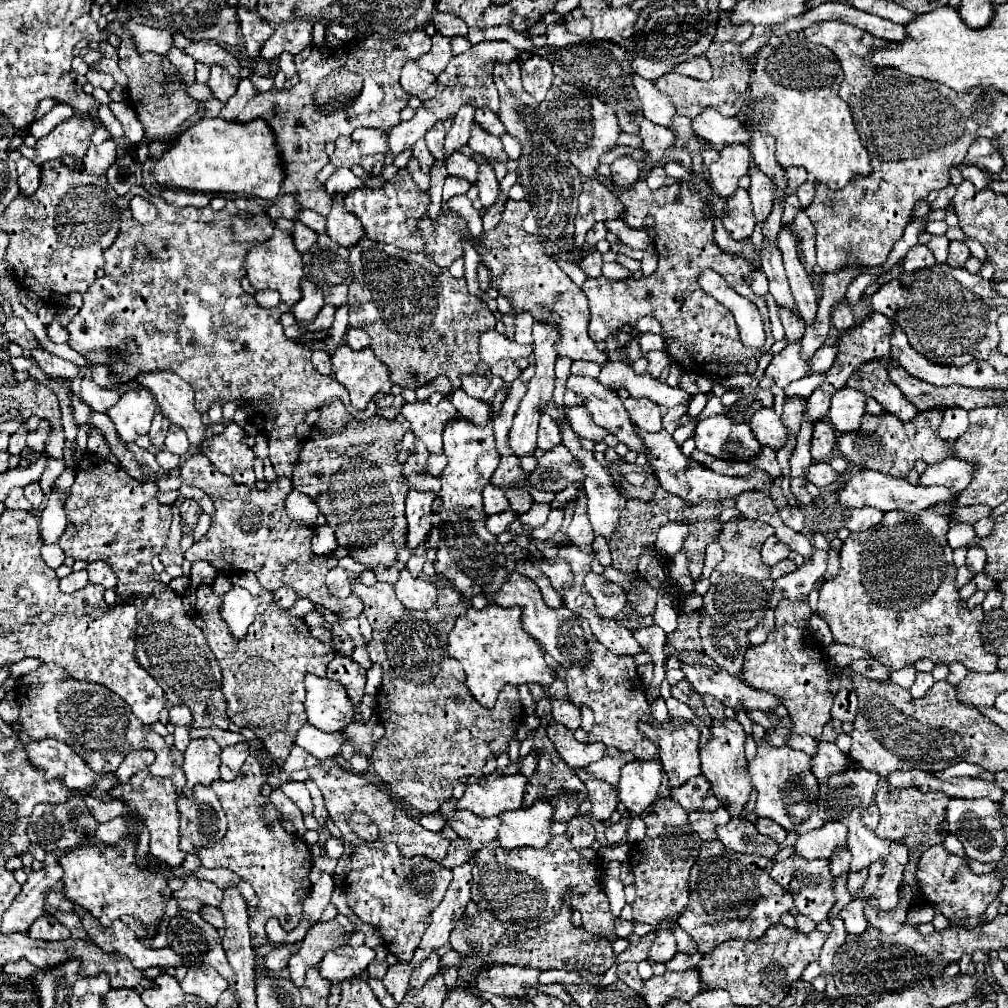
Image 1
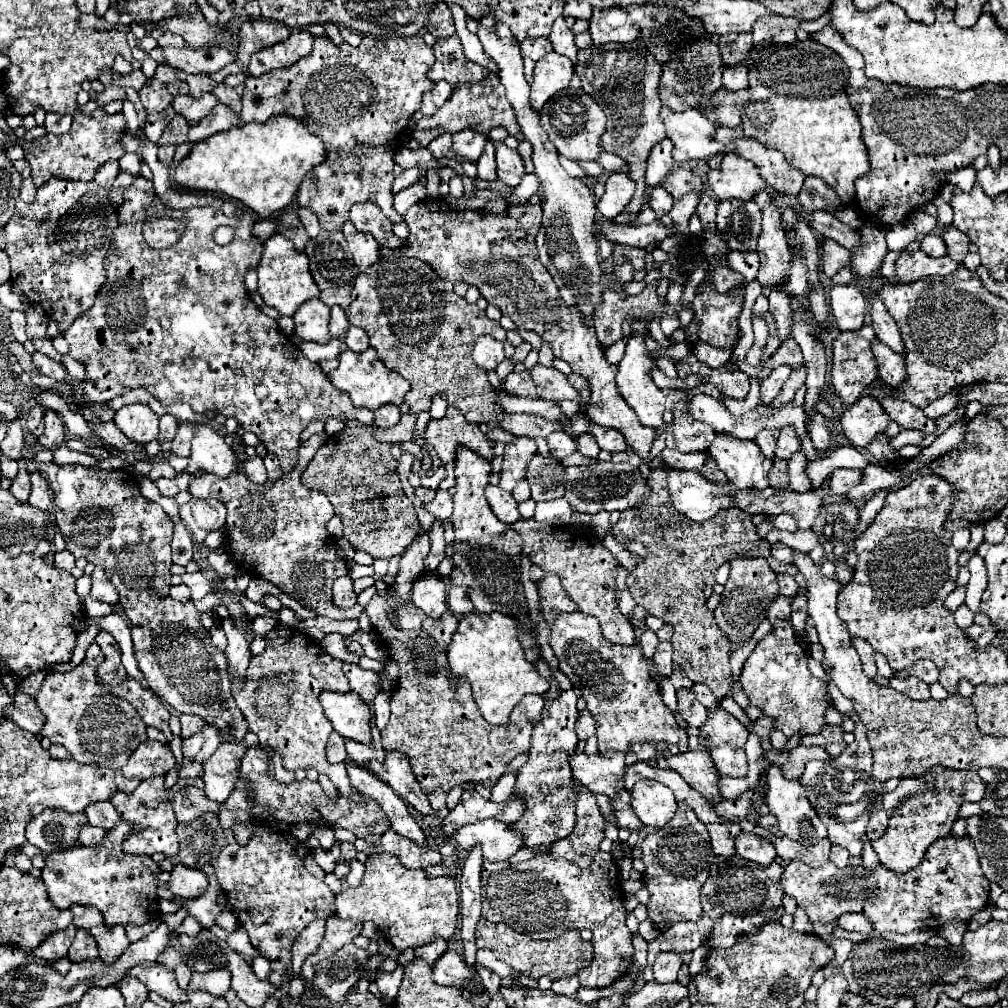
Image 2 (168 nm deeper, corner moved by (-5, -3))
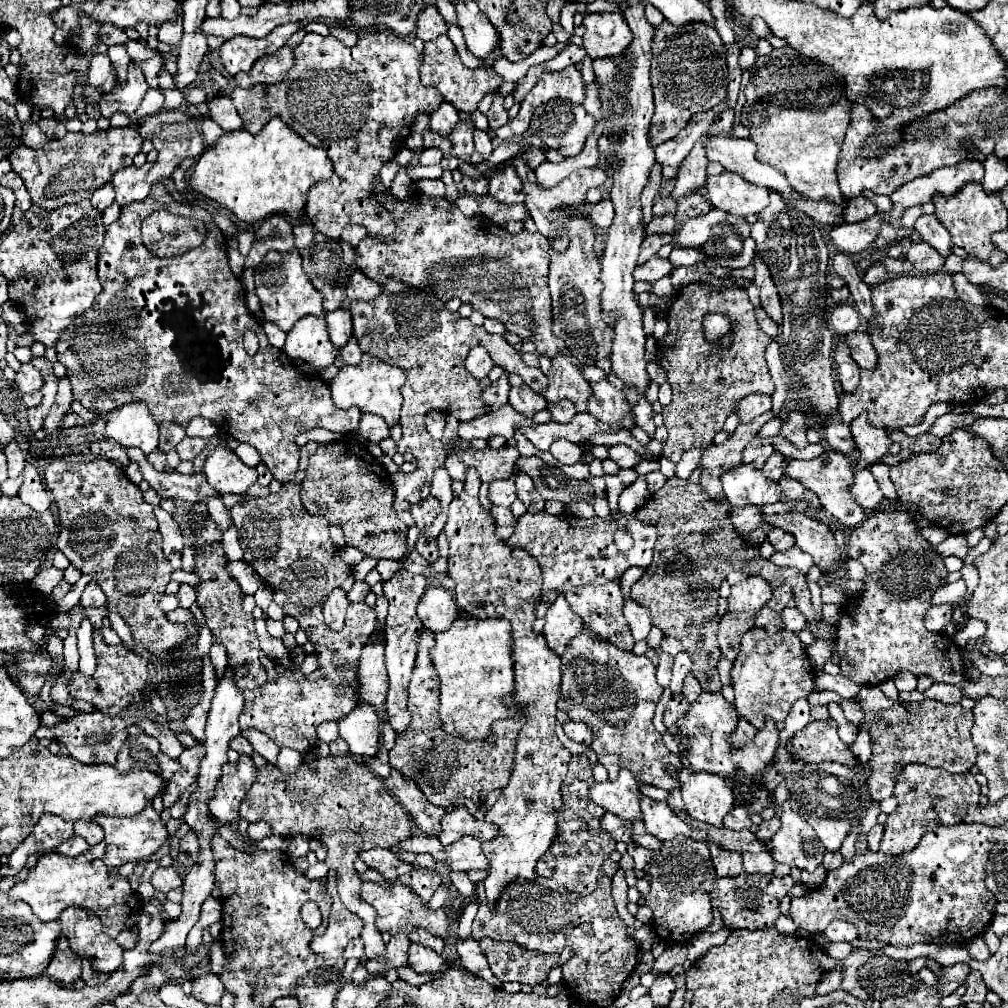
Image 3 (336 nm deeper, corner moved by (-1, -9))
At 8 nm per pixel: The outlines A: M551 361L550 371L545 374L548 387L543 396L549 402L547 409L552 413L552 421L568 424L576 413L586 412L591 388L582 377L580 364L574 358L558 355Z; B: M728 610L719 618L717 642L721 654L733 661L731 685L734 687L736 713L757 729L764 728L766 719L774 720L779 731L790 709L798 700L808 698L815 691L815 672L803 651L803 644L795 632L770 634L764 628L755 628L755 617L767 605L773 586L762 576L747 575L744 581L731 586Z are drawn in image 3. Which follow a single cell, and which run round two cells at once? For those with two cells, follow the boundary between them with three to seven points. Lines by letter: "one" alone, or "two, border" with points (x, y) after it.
A: two, border (549, 403), (567, 398), (574, 404), (577, 412)
B: two, border (754, 627), (741, 638), (739, 652), (733, 661)

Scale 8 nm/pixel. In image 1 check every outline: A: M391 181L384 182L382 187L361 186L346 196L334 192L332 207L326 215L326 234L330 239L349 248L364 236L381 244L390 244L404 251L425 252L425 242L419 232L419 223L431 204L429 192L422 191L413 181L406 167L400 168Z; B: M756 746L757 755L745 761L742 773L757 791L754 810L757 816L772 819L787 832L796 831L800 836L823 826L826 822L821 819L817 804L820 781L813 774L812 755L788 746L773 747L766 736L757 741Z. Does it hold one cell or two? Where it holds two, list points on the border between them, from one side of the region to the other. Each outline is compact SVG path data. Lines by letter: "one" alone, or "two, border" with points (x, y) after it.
A: two, border (344, 196), (343, 205), (357, 217), (364, 235)
B: one

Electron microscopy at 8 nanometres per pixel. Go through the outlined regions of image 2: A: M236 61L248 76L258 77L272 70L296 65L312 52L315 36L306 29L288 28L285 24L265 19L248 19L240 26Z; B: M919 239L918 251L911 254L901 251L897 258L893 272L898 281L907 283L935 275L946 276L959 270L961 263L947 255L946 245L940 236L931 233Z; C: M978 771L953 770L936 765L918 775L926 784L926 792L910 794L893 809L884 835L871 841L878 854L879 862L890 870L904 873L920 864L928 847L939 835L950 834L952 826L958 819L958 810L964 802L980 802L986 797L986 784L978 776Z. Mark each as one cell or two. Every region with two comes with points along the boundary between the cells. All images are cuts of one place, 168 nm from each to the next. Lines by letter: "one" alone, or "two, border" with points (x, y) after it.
A: two, border (292, 30), (282, 41), (254, 52), (250, 56), (245, 69)
B: two, border (919, 249), (931, 257), (946, 255)
C: one

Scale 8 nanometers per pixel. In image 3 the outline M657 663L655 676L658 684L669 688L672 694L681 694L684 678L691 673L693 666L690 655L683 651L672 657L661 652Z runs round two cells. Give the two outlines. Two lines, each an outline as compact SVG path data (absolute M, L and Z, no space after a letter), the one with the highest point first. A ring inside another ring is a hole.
M680 652L673 657L673 670L667 687L672 694L681 694L684 678L691 673L692 666L693 662L687 652Z
M661 652L661 654L658 655L657 663L658 665L655 666L657 682L660 686L663 686L663 688L667 688L670 684L671 673L673 670L673 657L670 656L670 654Z

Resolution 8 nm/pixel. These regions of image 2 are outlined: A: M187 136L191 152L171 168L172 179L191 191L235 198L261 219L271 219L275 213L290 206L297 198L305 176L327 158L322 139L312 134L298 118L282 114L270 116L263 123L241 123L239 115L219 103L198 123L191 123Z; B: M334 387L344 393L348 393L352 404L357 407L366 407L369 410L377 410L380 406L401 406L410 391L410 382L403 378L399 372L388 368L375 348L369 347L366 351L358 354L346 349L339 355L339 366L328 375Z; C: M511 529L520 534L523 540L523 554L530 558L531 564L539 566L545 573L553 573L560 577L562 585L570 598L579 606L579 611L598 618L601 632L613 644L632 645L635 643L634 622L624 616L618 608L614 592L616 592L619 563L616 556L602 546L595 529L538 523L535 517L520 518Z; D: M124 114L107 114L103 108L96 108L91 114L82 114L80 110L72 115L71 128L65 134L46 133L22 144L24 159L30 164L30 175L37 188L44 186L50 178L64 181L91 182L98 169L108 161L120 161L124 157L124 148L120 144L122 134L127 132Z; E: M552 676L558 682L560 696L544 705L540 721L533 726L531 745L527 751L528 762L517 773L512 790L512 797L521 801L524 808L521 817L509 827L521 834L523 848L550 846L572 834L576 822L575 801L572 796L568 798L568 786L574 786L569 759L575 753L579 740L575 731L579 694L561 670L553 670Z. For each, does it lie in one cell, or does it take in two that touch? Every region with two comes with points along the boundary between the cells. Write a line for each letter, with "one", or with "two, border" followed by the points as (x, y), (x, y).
A: two, border (240, 123), (212, 133), (192, 145)
B: one
C: one
D: one
E: one

